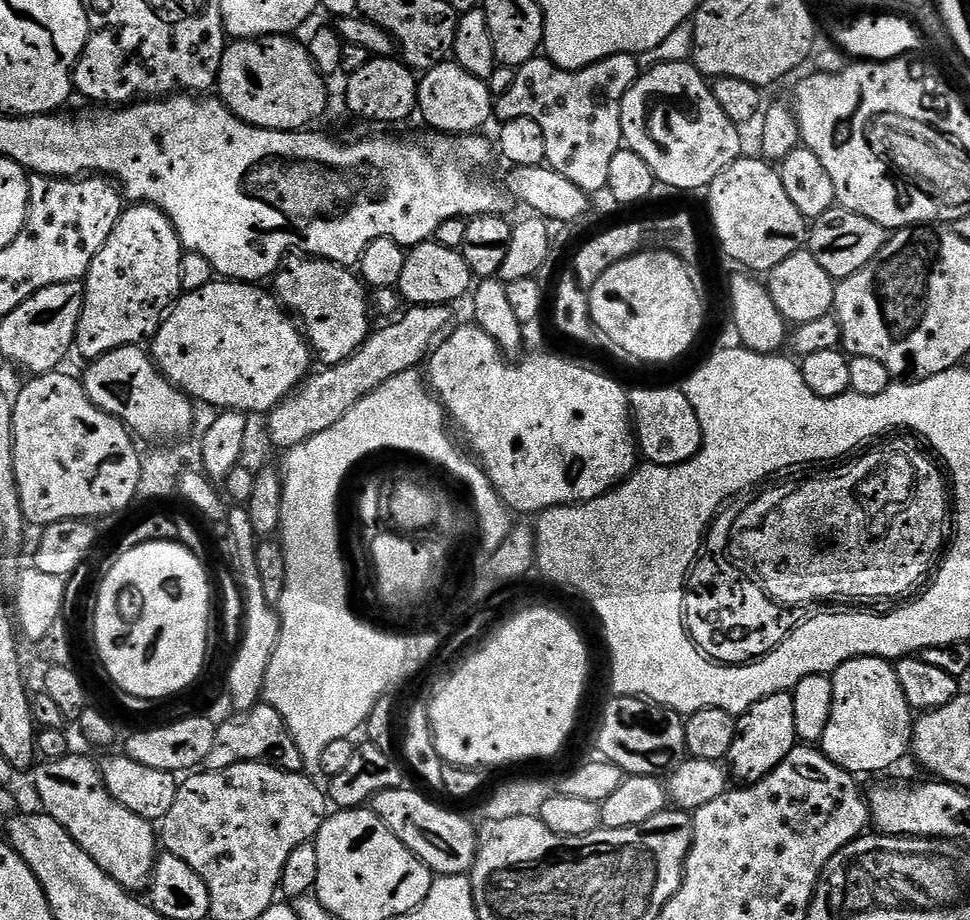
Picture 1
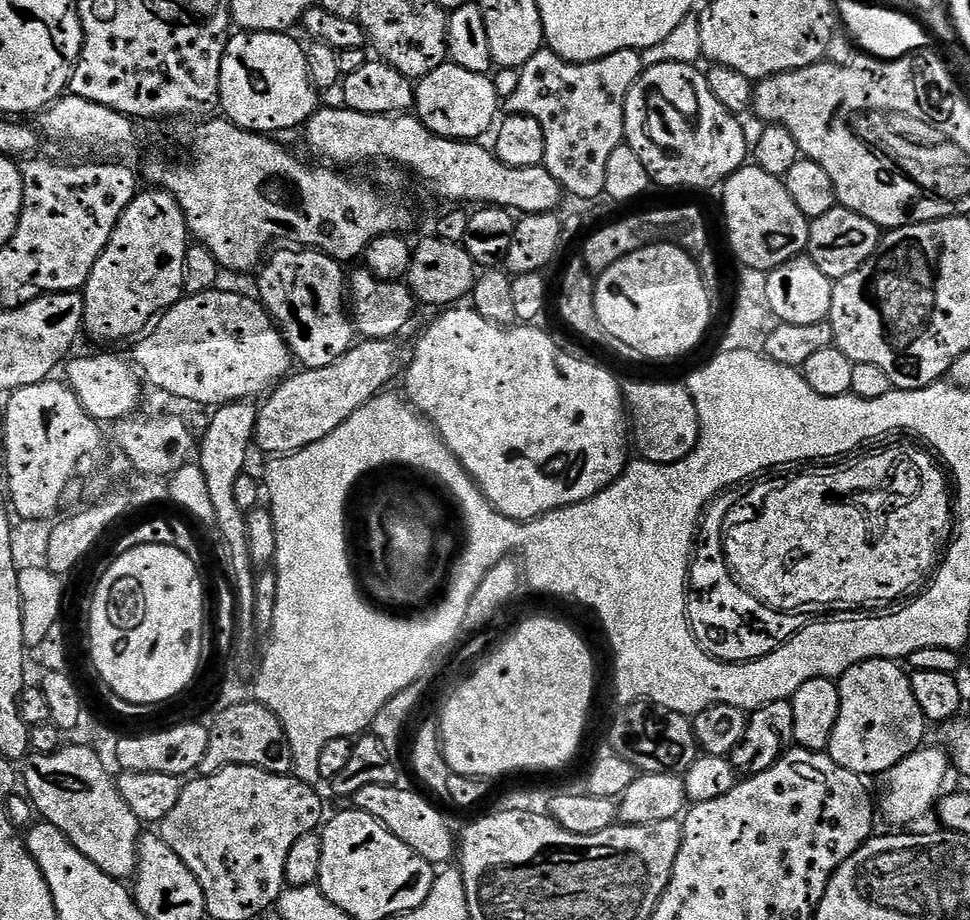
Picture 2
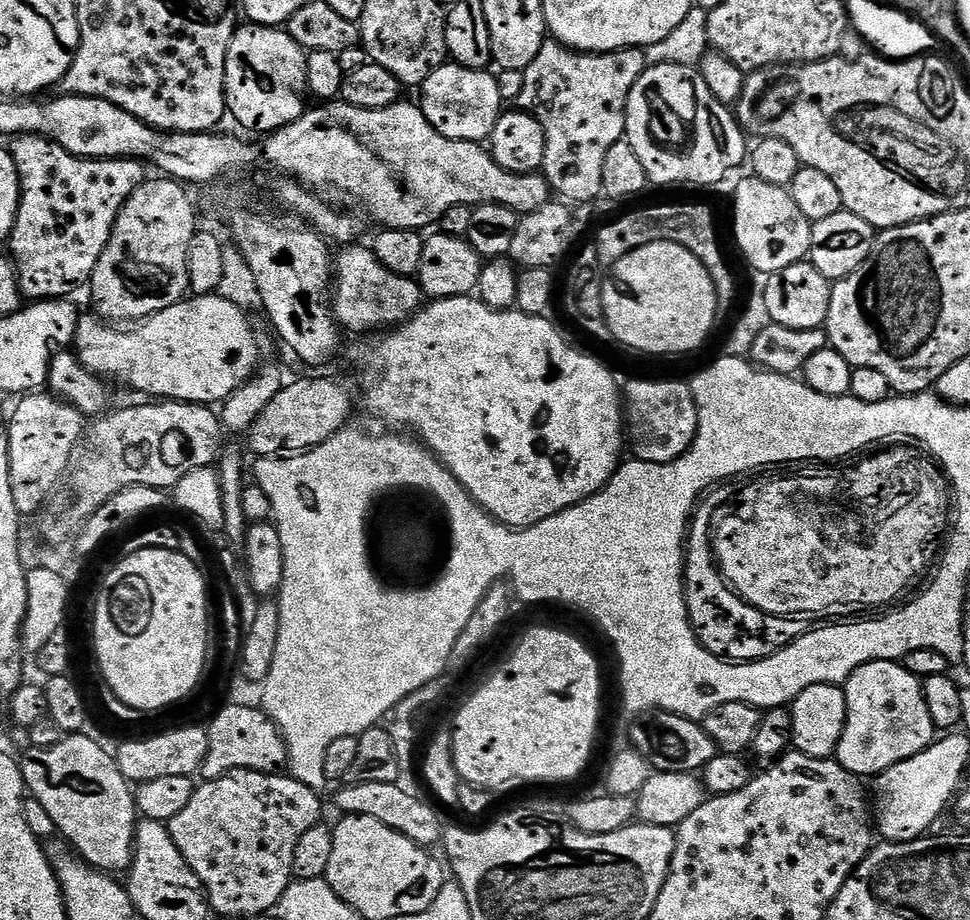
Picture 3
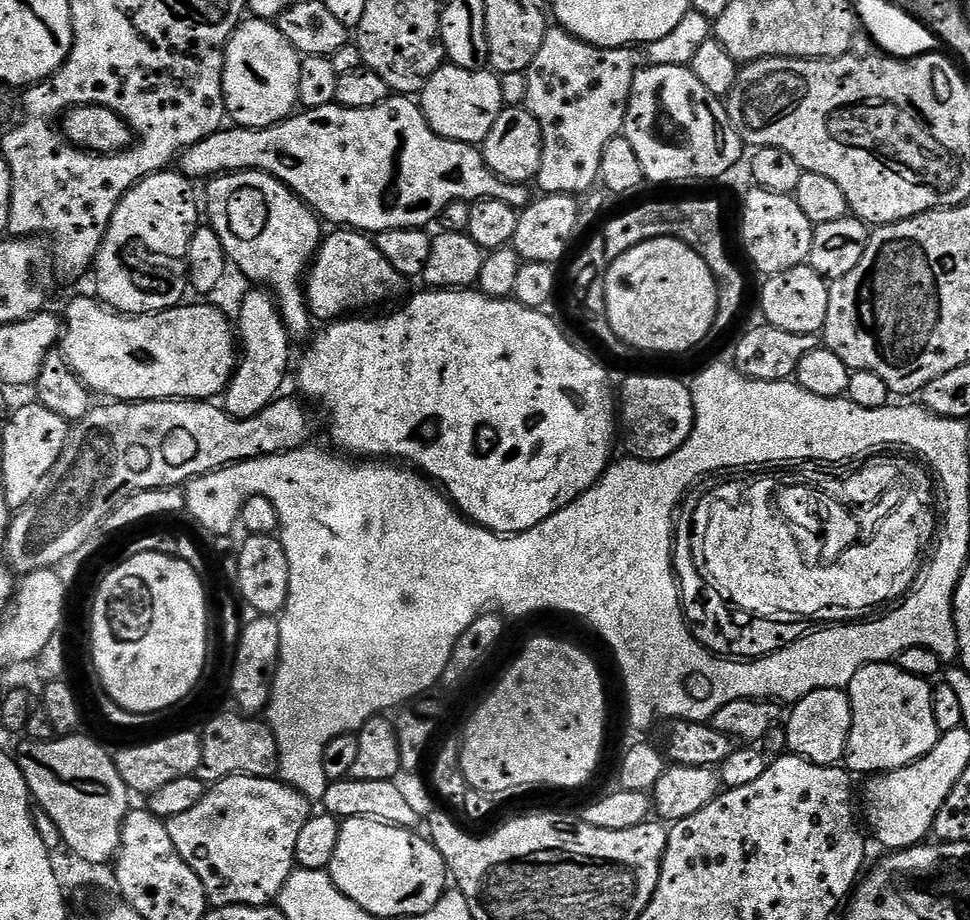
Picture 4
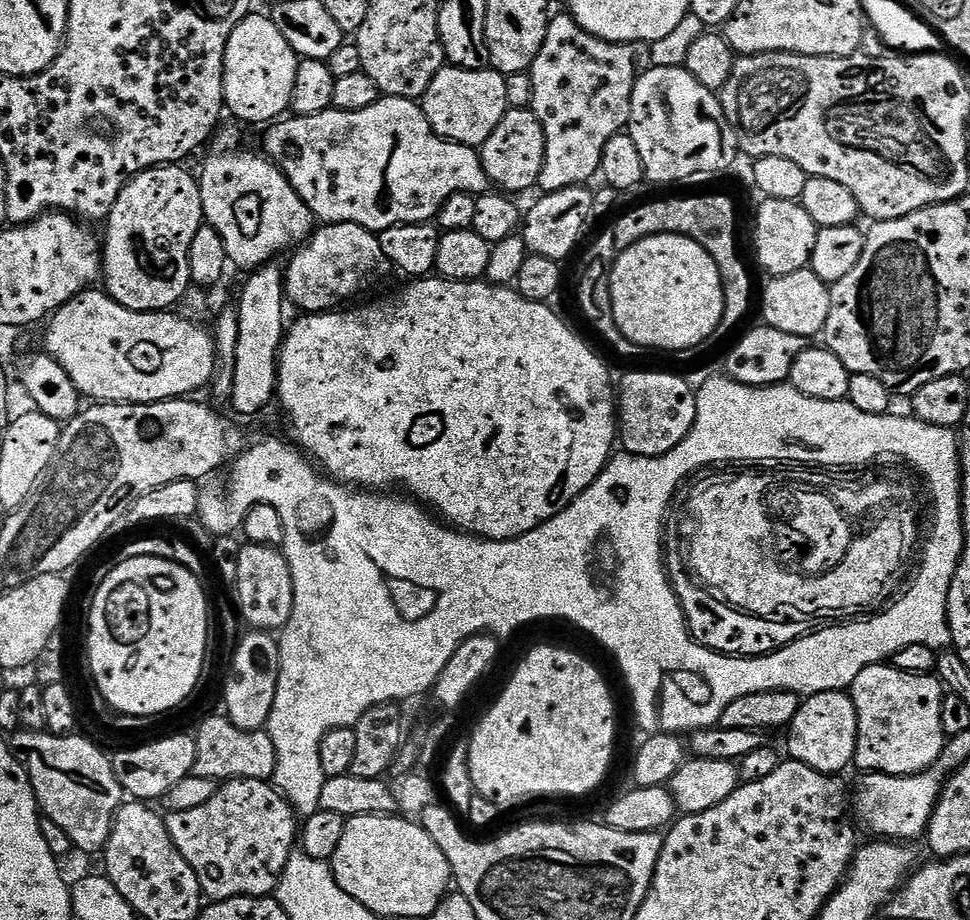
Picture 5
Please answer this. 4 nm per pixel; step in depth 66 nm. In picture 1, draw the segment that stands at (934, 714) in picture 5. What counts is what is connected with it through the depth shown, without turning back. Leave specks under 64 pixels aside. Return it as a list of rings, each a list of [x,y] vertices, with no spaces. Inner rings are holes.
[[[856,656],[842,662],[836,671],[831,673],[834,686],[834,702],[830,710],[830,722],[826,722],[826,734],[822,734],[819,747],[825,756],[853,774],[860,772],[884,772],[892,768],[912,747],[912,726],[914,710],[902,694],[902,682],[898,682],[895,667],[883,656]]]

